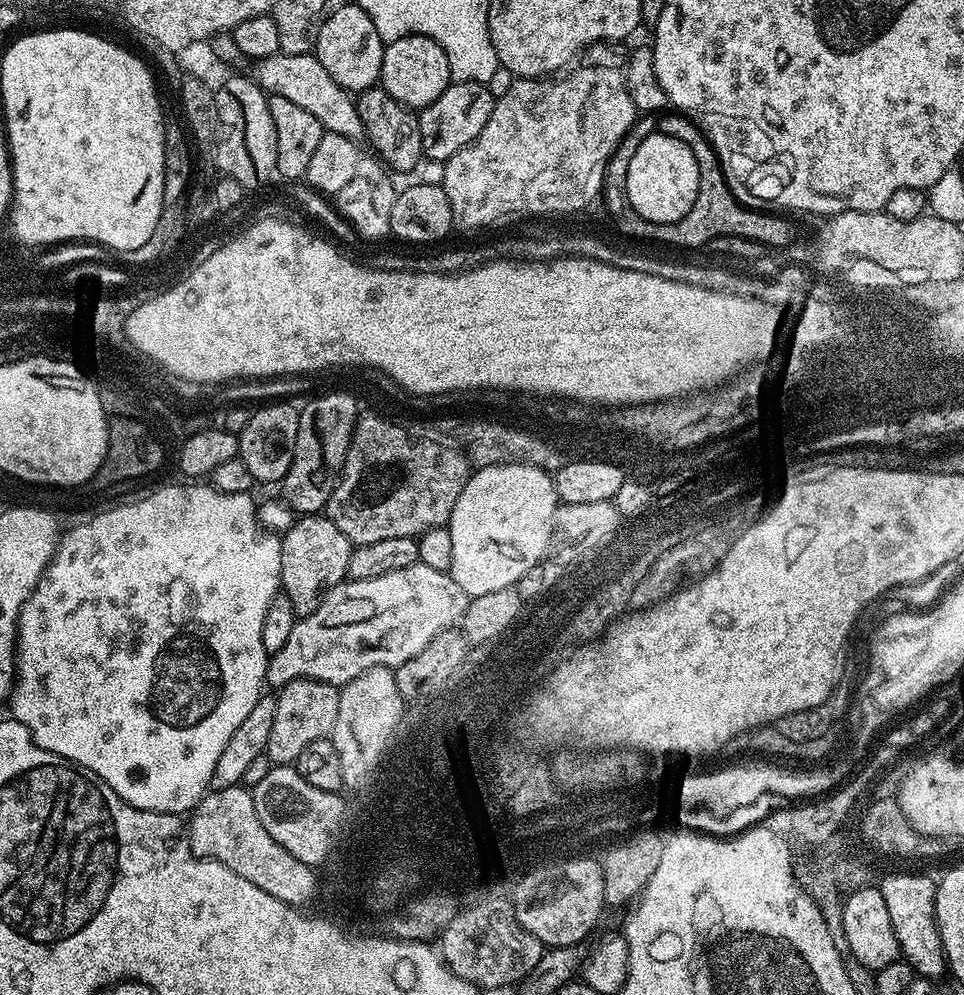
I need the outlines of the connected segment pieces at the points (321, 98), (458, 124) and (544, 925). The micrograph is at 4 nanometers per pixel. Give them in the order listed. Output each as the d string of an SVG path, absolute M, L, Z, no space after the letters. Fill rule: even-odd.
M275 52L270 58L255 61L254 68L254 79L265 93L287 98L289 102L302 106L302 110L307 110L314 114L314 118L318 118L325 132L342 134L354 141L359 141L364 136L364 127L358 118L355 99L346 89L338 86L334 78L330 78L326 66L322 66L322 62L318 62L318 58L312 52Z
M453 82L446 91L434 98L419 113L420 133L422 134L422 150L427 159L443 162L449 160L458 150L462 150L478 134L482 134L482 126L490 122L494 97L488 85L474 82Z
M593 858L590 862L572 862L568 876L560 878L560 892L556 892L552 900L544 900L544 904L528 908L528 912L518 919L526 931L534 934L548 948L576 948L595 930L604 911L602 864L599 859Z

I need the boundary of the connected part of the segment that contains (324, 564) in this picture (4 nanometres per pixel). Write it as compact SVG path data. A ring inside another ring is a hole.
M304 514L293 519L291 528L283 533L280 545L280 587L283 595L290 598L297 617L314 614L314 610L318 610L318 606L324 600L325 594L334 586L344 583L354 545L324 514Z

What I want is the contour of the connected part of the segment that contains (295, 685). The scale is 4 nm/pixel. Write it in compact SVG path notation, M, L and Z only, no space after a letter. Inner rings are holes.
M298 679L285 684L276 696L273 727L267 738L265 754L273 765L291 765L308 744L327 737L336 722L340 690L335 684Z

